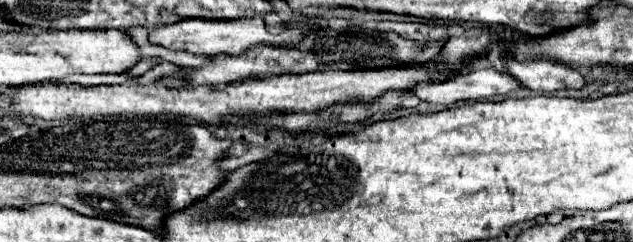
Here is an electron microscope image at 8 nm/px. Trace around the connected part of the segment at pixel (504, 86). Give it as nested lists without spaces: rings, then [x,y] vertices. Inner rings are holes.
[[[474,68],[468,74],[456,74],[444,82],[418,84],[410,92],[430,104],[456,104],[468,100],[480,100],[496,94],[508,94],[518,90],[520,82],[510,74],[500,74],[492,68]]]

